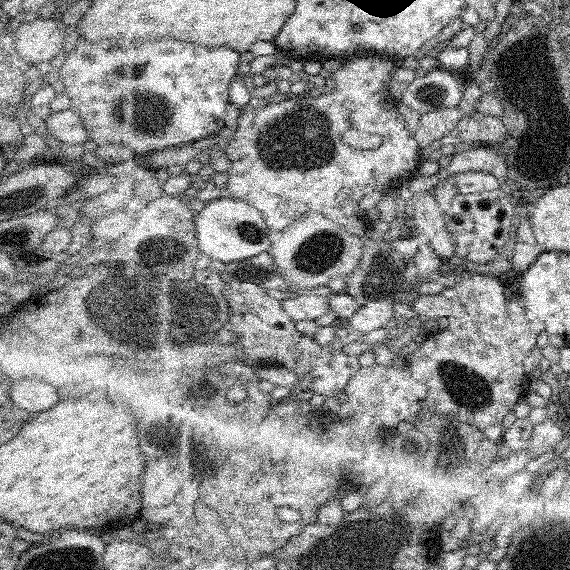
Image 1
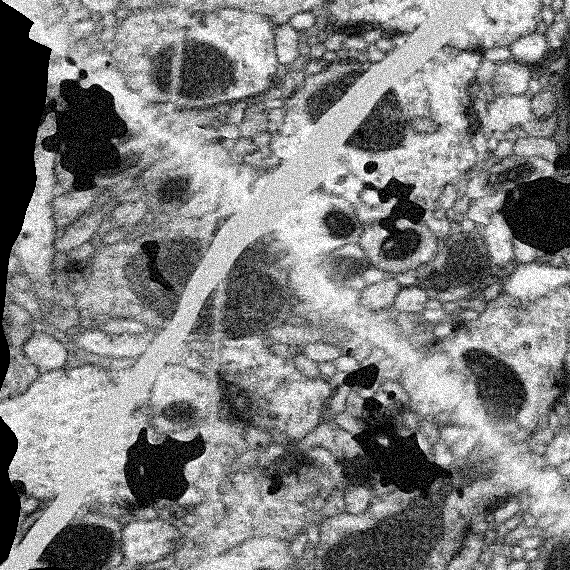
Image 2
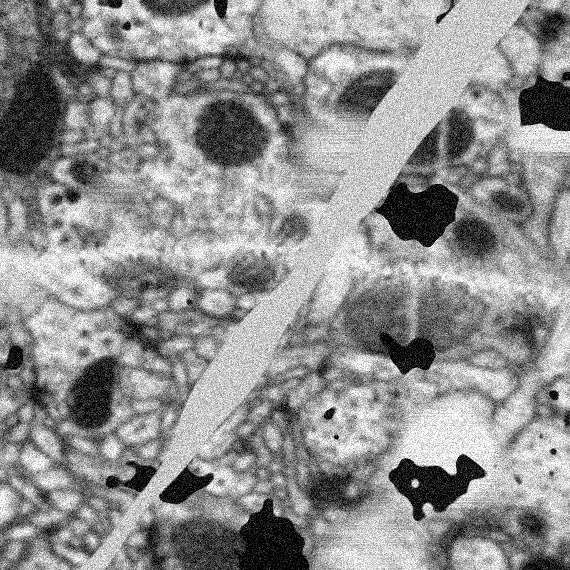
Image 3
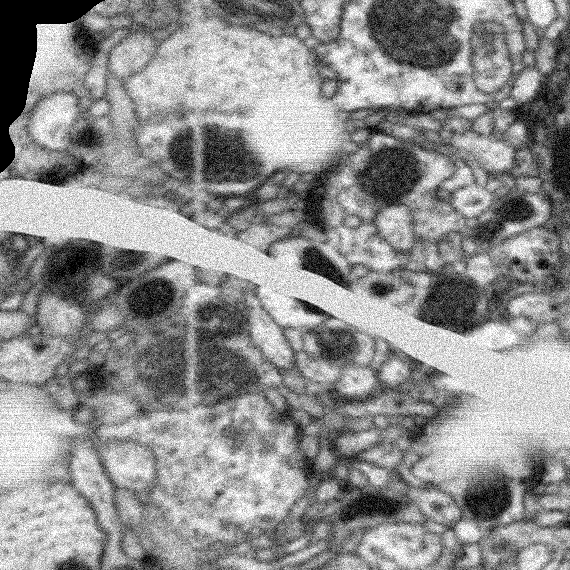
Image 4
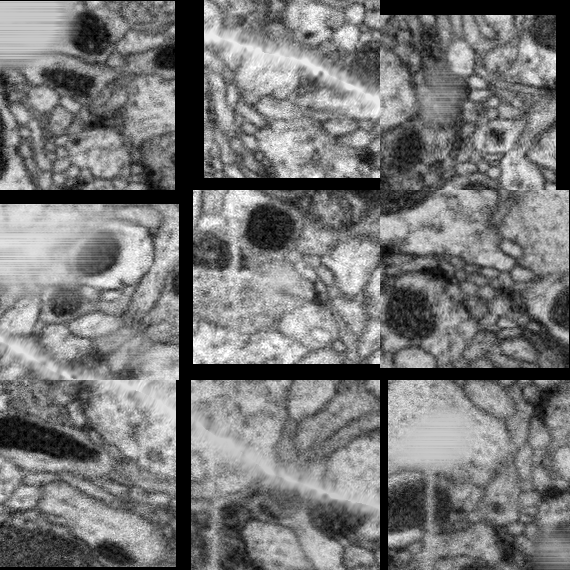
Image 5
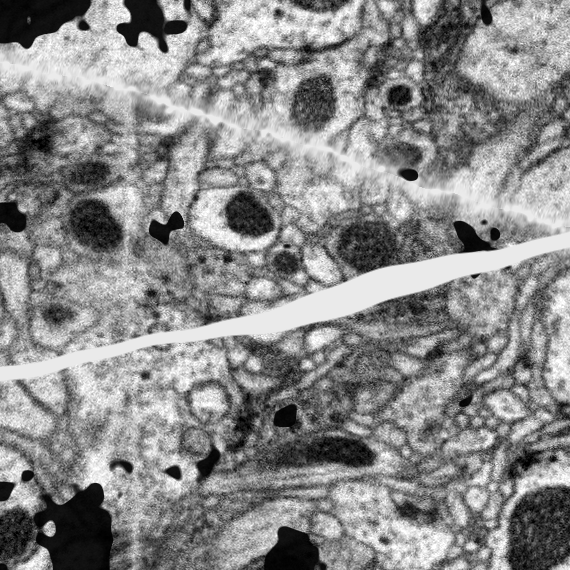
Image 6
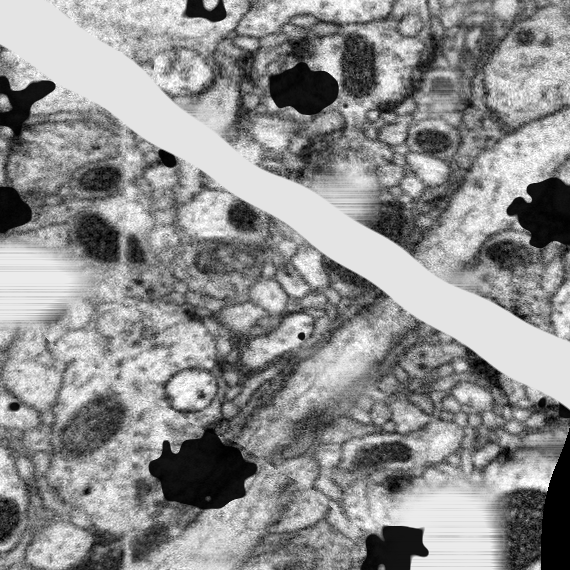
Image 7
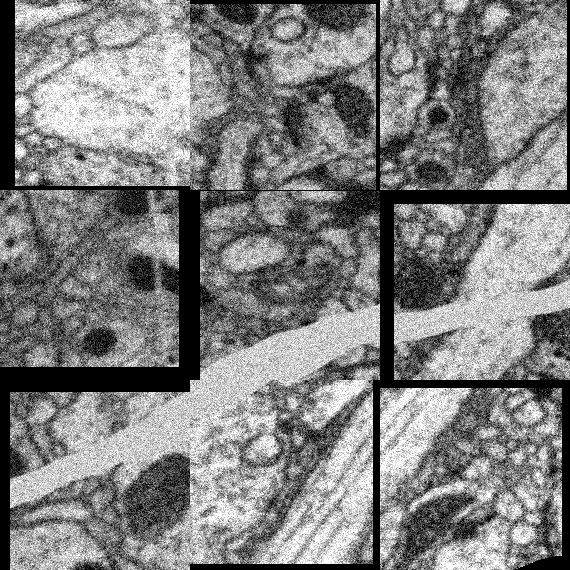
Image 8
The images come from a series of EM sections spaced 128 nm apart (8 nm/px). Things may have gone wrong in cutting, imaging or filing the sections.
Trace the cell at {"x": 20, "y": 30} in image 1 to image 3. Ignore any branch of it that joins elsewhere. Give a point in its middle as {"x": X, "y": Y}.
{"x": 522, "y": 49}

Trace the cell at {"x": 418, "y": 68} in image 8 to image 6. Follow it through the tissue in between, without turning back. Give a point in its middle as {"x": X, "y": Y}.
{"x": 311, "y": 102}

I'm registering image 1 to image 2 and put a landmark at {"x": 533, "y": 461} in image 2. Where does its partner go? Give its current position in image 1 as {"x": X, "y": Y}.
{"x": 505, "y": 466}

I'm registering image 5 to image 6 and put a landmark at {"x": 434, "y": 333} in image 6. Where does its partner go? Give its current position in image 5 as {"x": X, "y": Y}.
{"x": 307, "y": 117}

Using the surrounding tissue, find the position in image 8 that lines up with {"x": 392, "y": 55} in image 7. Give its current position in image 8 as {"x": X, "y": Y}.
{"x": 392, "y": 95}

